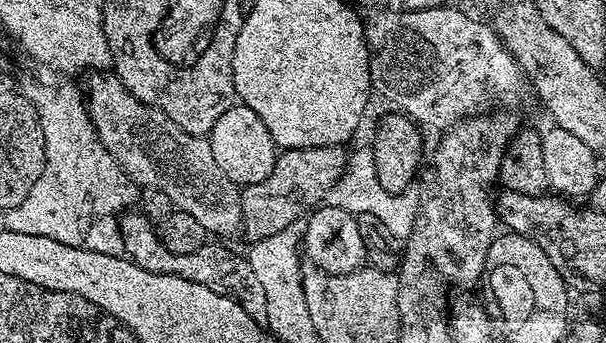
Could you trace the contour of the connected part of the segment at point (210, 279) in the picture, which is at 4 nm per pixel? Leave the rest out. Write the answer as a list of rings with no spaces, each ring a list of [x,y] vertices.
[[[129,210],[123,216],[123,235],[125,237],[124,255],[132,260],[143,270],[154,272],[155,274],[167,274],[168,276],[178,276],[191,282],[200,284],[216,285],[216,280],[225,280],[228,276],[252,277],[253,271],[248,259],[237,252],[232,252],[229,248],[224,248],[224,243],[207,242],[198,252],[191,254],[175,254],[163,246],[158,229],[149,224],[145,224],[145,216],[138,210]]]

